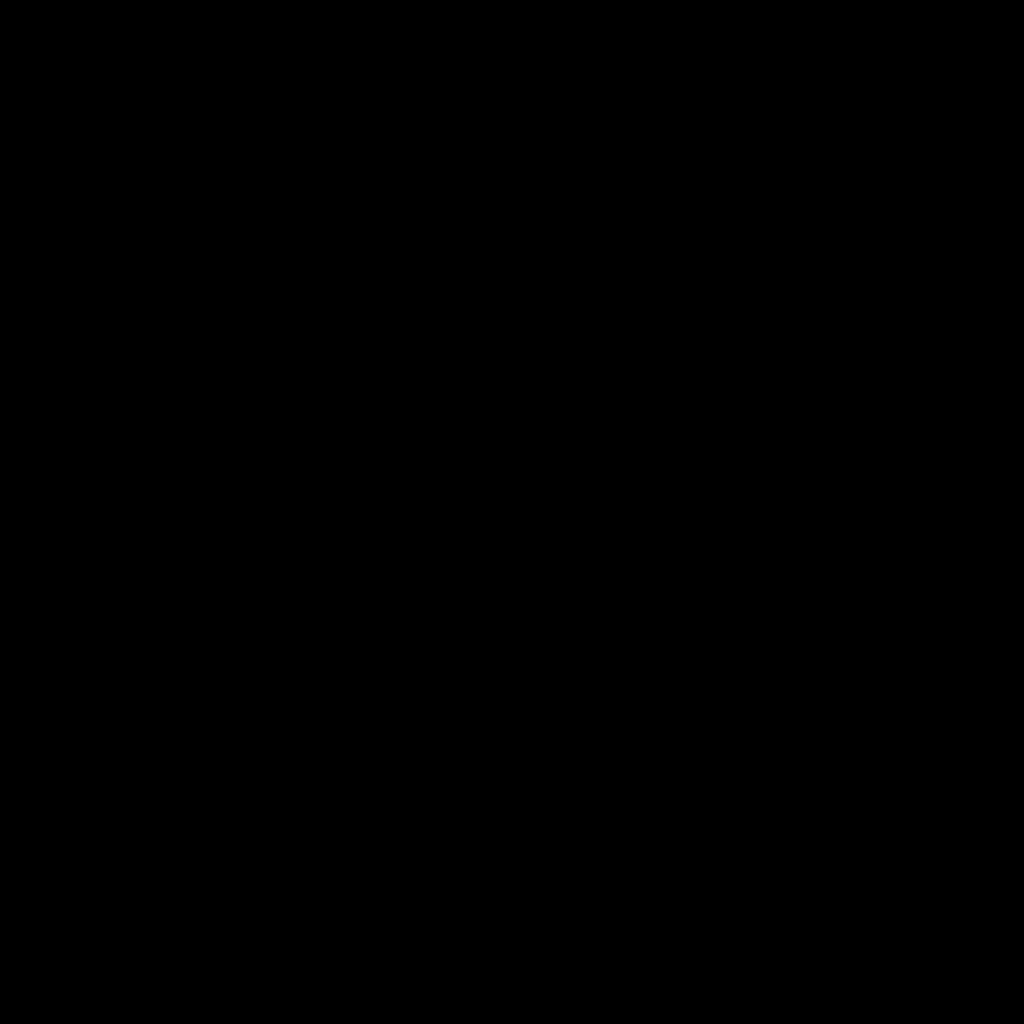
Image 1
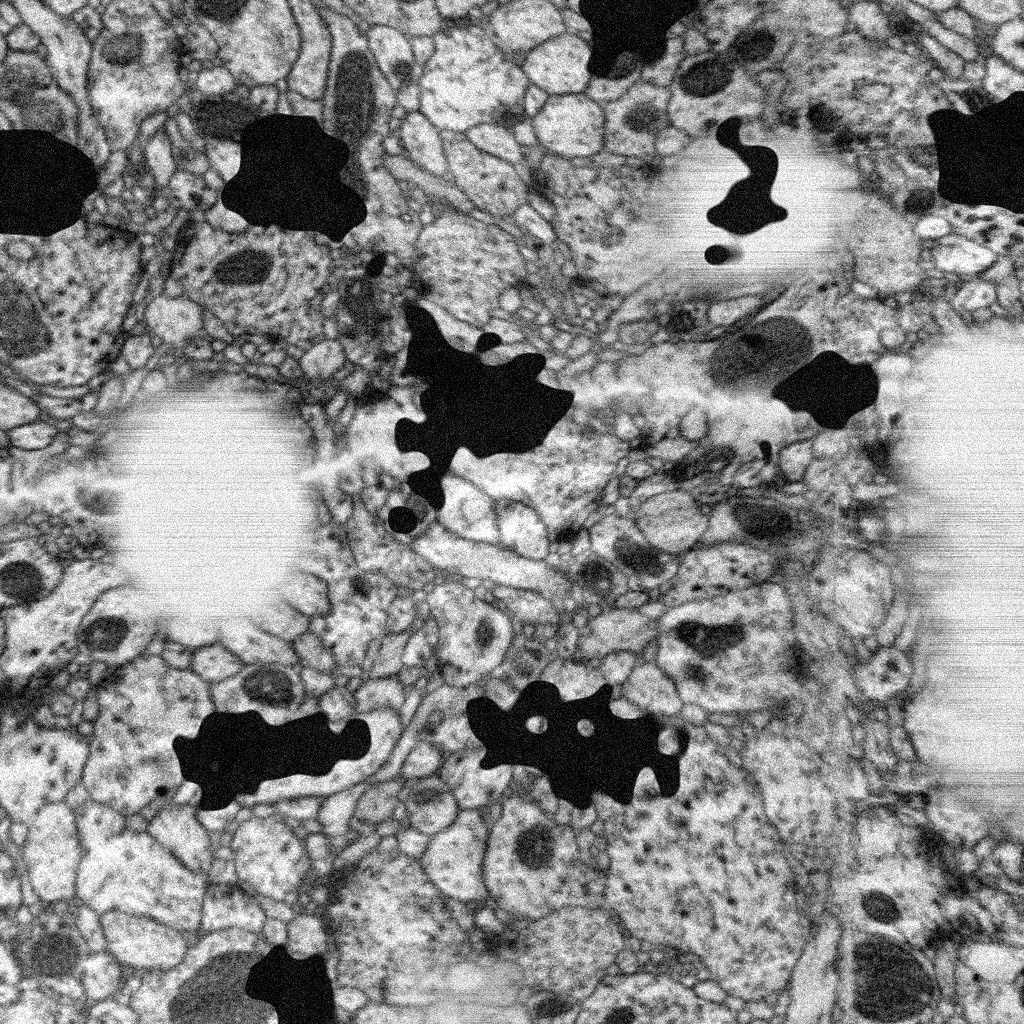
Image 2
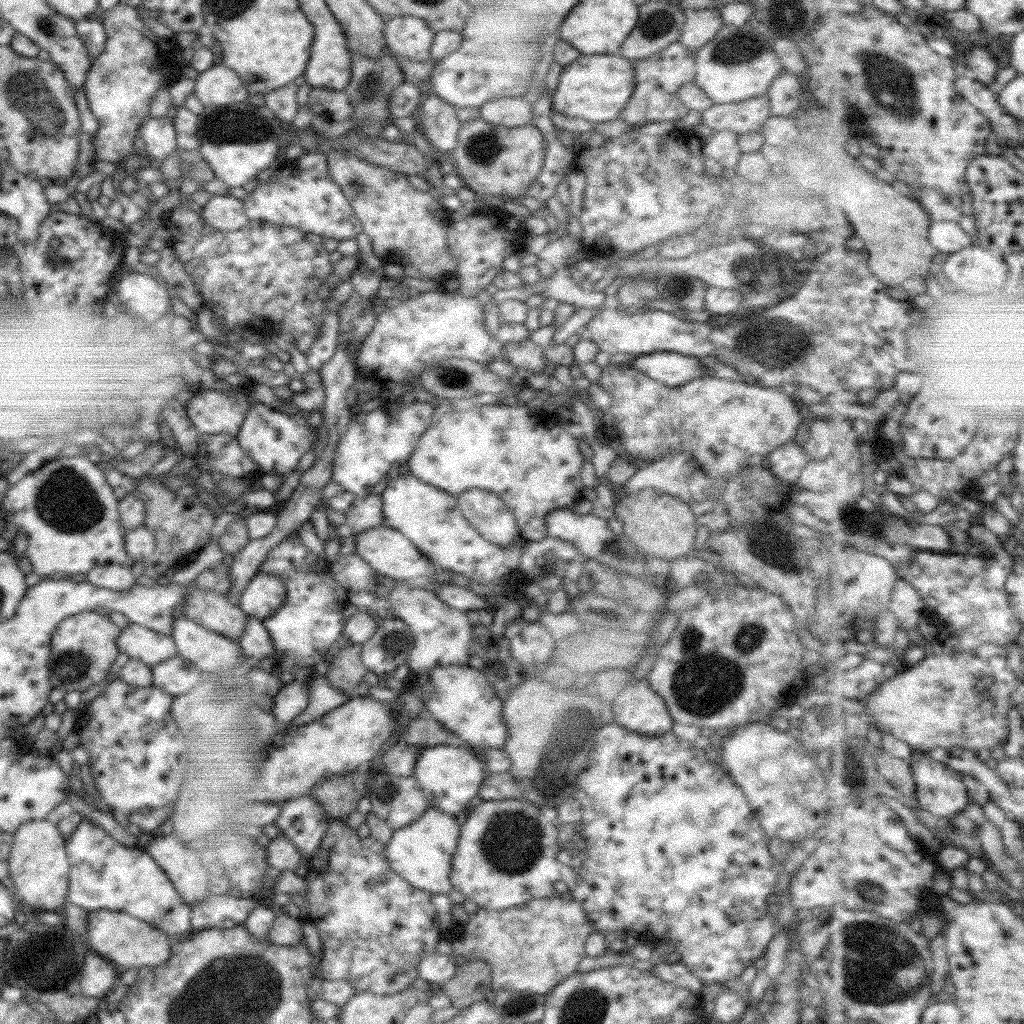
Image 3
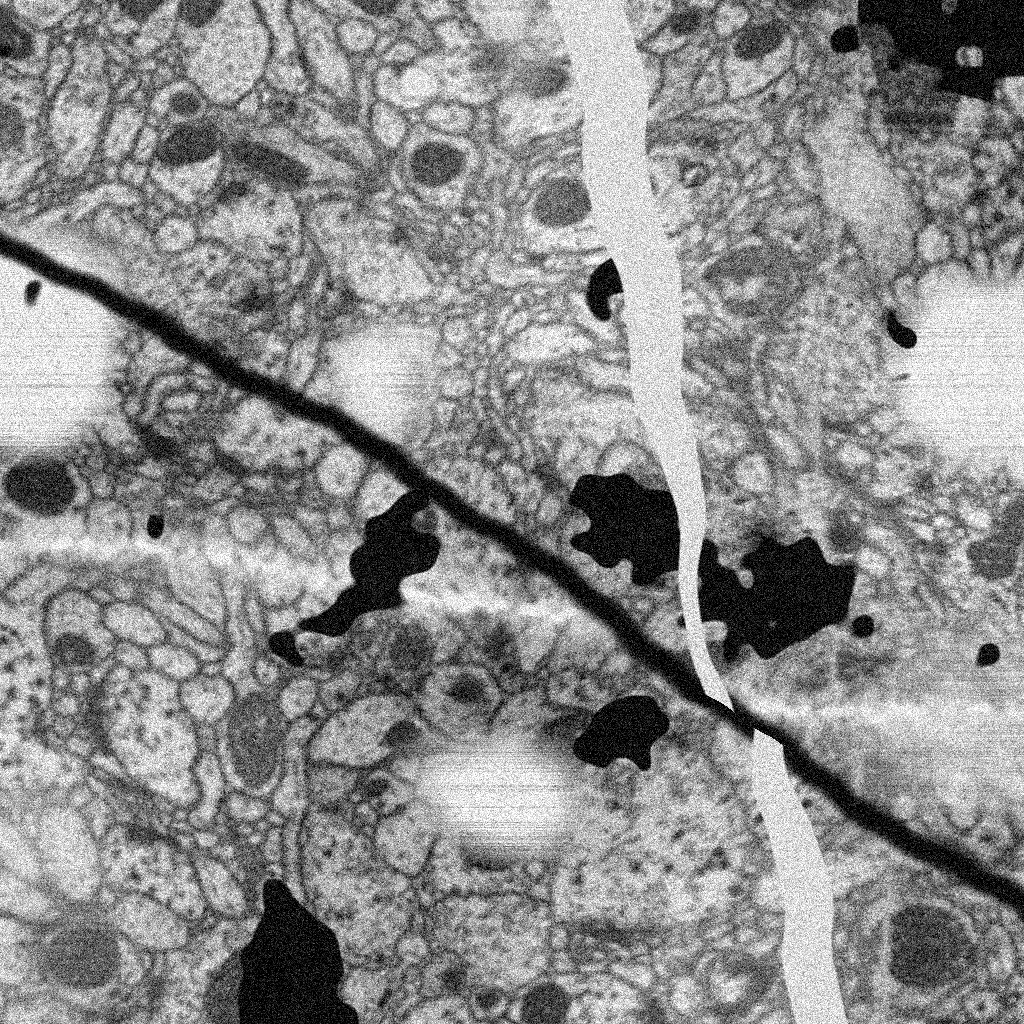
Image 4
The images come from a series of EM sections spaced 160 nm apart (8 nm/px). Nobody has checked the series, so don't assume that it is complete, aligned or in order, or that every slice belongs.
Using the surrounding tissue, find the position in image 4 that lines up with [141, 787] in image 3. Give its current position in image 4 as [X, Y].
[165, 775]

